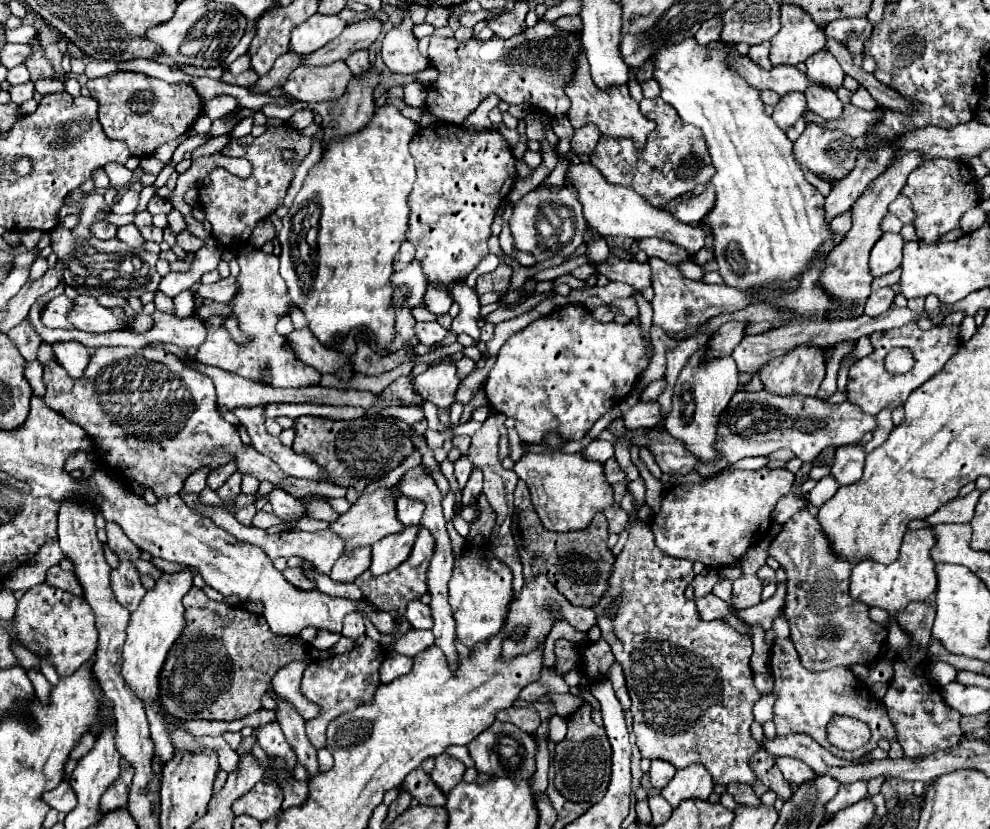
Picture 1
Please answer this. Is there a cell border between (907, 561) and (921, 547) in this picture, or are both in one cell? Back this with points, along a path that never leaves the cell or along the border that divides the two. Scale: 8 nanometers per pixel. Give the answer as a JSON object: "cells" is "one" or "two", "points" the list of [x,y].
{"cells":"one","points":[[914,554]]}

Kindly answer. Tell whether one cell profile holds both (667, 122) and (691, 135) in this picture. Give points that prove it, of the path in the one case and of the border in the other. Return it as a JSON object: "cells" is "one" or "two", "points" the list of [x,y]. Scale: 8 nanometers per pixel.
{"cells":"one","points":[[676,135]]}

